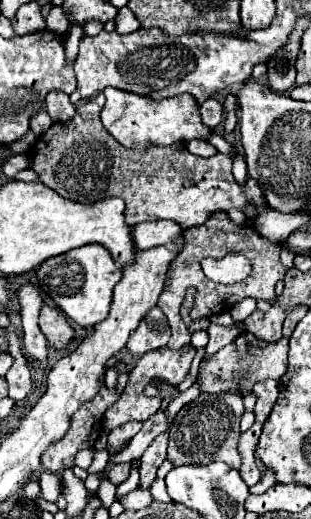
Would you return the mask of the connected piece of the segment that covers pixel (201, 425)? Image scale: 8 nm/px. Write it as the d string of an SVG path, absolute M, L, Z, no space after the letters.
M200 394L196 400L188 402L174 418L170 428L168 460L172 466L194 464L206 466L210 462L222 460L232 468L240 466L238 436L240 436L240 418L244 414L244 404L240 394Z

